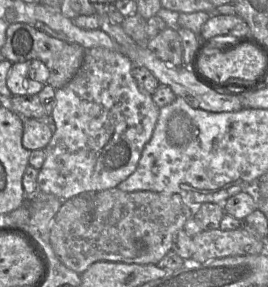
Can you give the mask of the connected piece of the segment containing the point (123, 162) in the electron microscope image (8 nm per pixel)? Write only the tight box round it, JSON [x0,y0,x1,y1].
[37,47,160,201]

